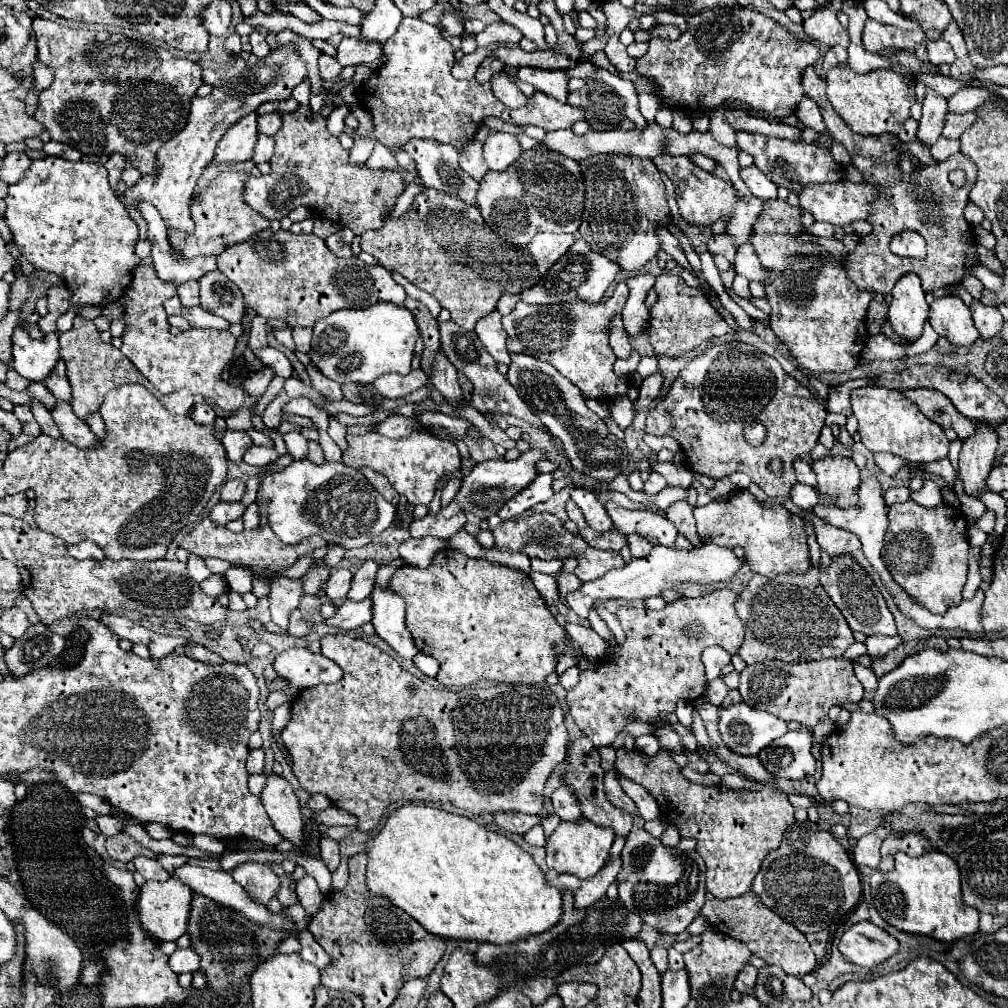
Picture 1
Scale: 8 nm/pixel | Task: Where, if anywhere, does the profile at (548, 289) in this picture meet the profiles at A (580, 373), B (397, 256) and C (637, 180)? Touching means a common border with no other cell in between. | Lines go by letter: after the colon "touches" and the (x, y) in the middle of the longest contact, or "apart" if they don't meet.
A: touches (558, 302)
B: touches (536, 282)
C: touches (600, 253)

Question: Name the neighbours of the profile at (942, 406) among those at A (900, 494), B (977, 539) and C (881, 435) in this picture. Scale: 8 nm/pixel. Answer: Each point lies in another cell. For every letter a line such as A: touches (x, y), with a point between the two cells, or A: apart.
A: apart
B: apart
C: touches (924, 414)

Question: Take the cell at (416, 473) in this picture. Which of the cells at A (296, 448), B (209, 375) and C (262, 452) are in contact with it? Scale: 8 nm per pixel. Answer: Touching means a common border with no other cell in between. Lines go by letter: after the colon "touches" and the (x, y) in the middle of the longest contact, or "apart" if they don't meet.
A: apart
B: apart
C: apart

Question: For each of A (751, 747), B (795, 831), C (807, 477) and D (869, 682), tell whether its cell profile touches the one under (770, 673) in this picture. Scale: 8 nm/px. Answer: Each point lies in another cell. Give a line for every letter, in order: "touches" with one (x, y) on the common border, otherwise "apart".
A: touches (765, 711)
B: apart
C: apart
D: touches (858, 679)

